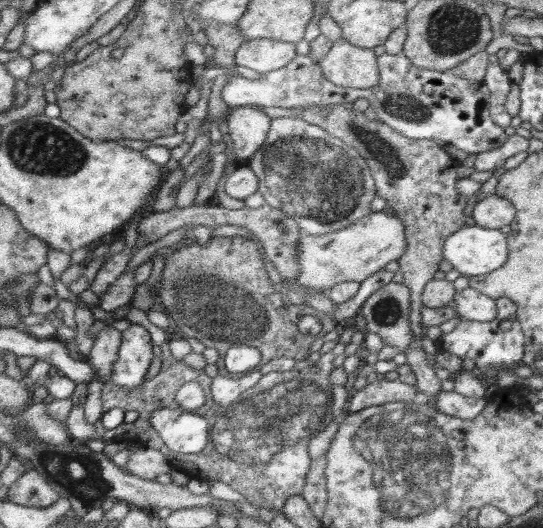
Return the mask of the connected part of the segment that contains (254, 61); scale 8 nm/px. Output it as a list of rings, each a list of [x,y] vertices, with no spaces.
[[[270,38],[244,40],[235,55],[236,65],[265,74],[284,67],[296,56],[296,44]]]

